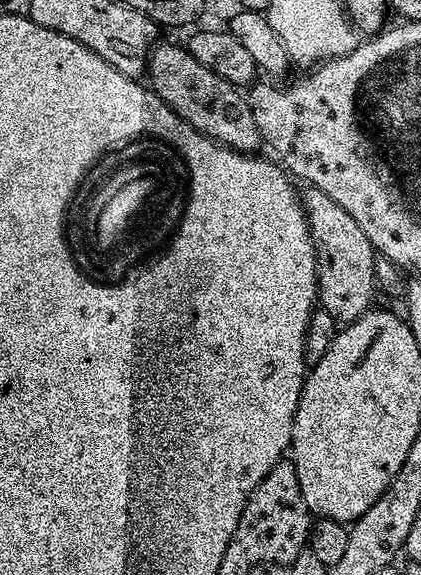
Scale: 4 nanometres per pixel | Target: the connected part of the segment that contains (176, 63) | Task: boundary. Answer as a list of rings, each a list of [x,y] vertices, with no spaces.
[[[156,44],[147,58],[145,73],[148,78],[151,76],[149,88],[155,92],[156,98],[162,101],[166,108],[172,109],[181,120],[192,125],[198,133],[204,133],[214,139],[218,145],[236,149],[238,153],[254,154],[258,150],[255,148],[261,145],[261,138],[246,96],[221,75],[209,71],[205,63],[197,63],[197,59],[193,59],[193,55],[182,44]]]

